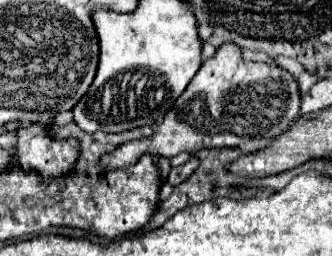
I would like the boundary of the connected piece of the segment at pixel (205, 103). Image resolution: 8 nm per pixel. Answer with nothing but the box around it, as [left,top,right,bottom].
[100,44,300,170]

